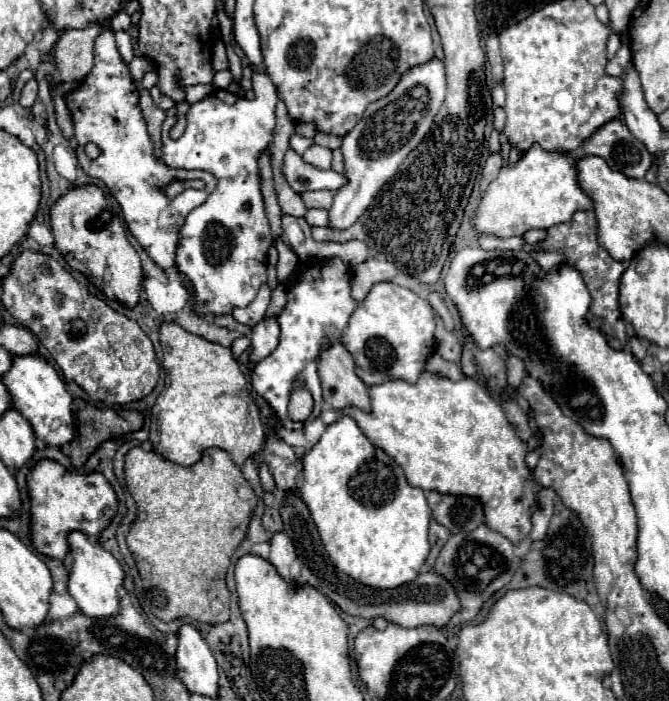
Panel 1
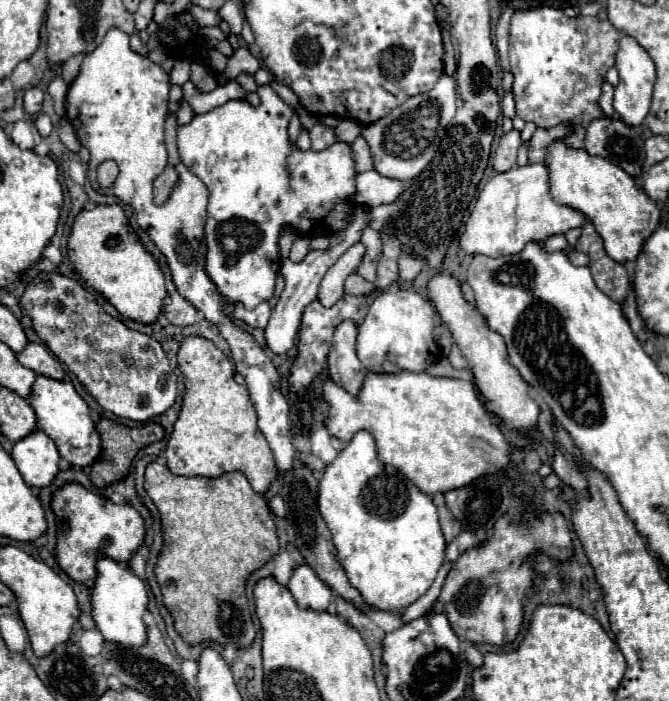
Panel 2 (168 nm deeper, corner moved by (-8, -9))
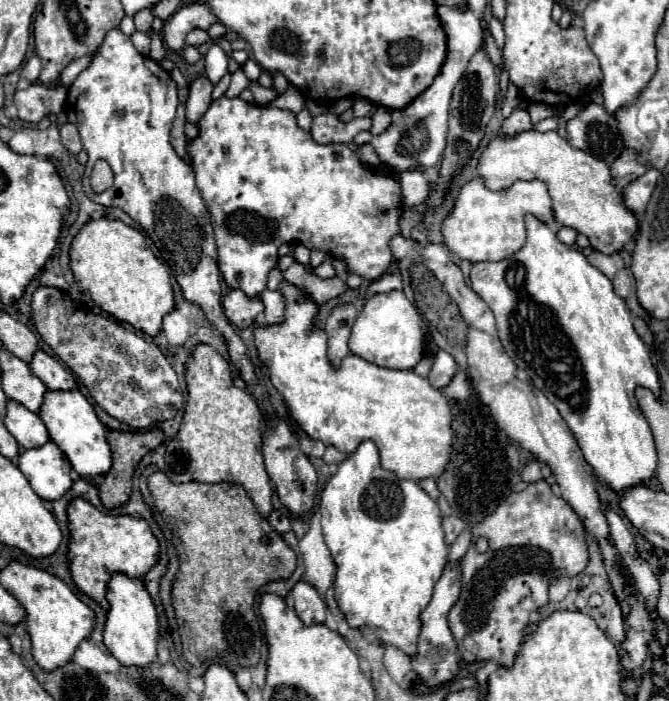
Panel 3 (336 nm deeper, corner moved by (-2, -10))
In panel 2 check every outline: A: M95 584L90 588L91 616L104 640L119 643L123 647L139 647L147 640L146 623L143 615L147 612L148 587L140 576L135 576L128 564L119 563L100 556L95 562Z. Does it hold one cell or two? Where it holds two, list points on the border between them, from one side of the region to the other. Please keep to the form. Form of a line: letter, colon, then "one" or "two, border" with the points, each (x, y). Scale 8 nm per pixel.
A: one

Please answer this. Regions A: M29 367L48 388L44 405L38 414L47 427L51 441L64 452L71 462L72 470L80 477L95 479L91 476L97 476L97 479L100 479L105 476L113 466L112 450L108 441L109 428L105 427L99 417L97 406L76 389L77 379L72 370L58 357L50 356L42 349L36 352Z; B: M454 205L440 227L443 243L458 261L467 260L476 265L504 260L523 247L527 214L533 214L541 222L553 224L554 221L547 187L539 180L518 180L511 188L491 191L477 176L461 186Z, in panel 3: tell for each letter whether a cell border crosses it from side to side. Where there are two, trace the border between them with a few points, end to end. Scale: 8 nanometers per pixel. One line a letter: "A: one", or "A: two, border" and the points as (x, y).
A: two, border (75, 389), (61, 390), (48, 390)
B: one

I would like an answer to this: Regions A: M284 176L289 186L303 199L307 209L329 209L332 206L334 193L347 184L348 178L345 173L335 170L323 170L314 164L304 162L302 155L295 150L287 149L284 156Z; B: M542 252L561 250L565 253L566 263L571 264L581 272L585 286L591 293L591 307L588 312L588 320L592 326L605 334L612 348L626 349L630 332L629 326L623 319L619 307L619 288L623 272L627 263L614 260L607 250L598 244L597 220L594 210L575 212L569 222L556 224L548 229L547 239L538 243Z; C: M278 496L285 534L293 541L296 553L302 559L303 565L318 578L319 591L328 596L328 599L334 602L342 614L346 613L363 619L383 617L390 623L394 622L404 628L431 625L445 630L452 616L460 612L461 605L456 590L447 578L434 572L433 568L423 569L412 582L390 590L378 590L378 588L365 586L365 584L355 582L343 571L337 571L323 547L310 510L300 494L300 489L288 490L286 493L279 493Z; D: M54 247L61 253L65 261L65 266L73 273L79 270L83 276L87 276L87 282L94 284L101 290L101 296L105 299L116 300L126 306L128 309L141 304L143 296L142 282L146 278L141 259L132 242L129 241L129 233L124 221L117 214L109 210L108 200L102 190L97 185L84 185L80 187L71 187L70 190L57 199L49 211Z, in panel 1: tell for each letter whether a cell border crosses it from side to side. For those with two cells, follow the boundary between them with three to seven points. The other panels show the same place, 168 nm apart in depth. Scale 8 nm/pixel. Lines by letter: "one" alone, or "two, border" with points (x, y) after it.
A: two, border (333, 193), (327, 189), (321, 189), (307, 190), (299, 194)
B: one
C: one
D: one

